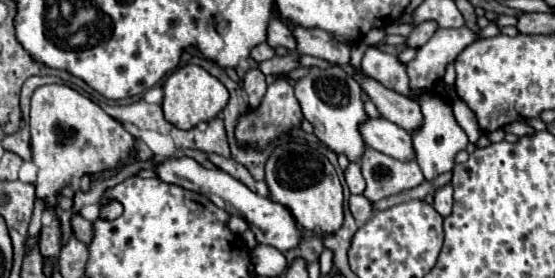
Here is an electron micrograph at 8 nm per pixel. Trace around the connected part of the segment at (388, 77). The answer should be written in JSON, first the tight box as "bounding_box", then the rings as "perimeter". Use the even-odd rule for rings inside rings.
{"bounding_box":[361,47,417,99],"perimeter":[[[369,47],[363,55],[361,71],[371,79],[377,79],[383,87],[389,87],[405,97],[417,99],[413,91],[409,91],[409,75],[405,75],[405,63],[399,61],[397,55],[389,55],[379,51],[377,47]]]}

